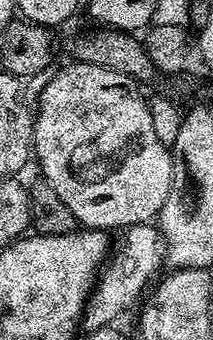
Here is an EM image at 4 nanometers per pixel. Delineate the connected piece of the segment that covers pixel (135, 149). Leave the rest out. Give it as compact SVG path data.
M71 62L61 72L53 71L47 77L48 85L40 92L40 105L34 108L34 123L32 126L32 142L34 145L34 160L40 163L39 175L54 186L58 198L70 206L70 214L74 214L77 225L97 230L123 230L134 224L146 224L155 221L162 210L162 202L166 202L166 194L170 194L172 181L172 154L169 145L158 142L158 134L154 134L154 118L150 118L148 100L140 93L141 85L125 72L115 72L102 66Z

